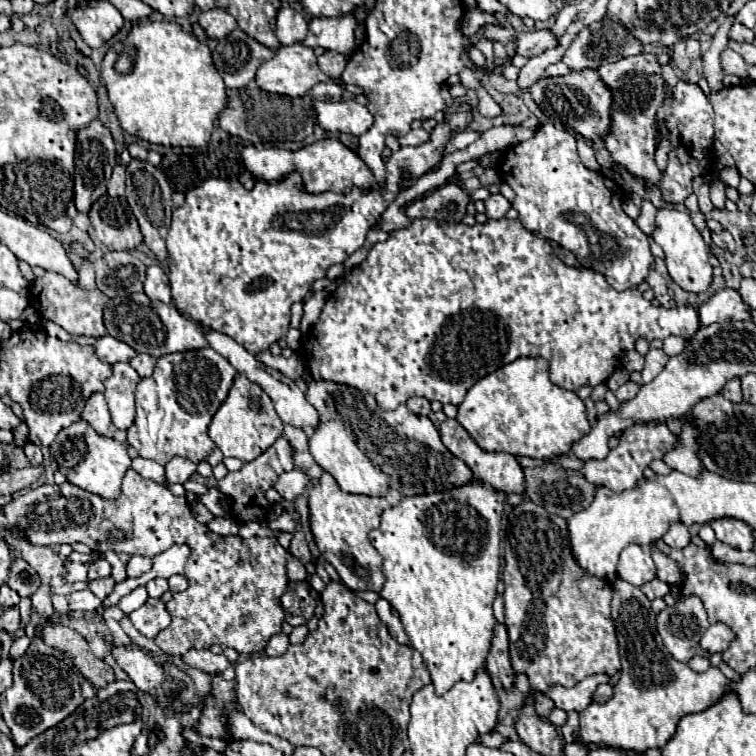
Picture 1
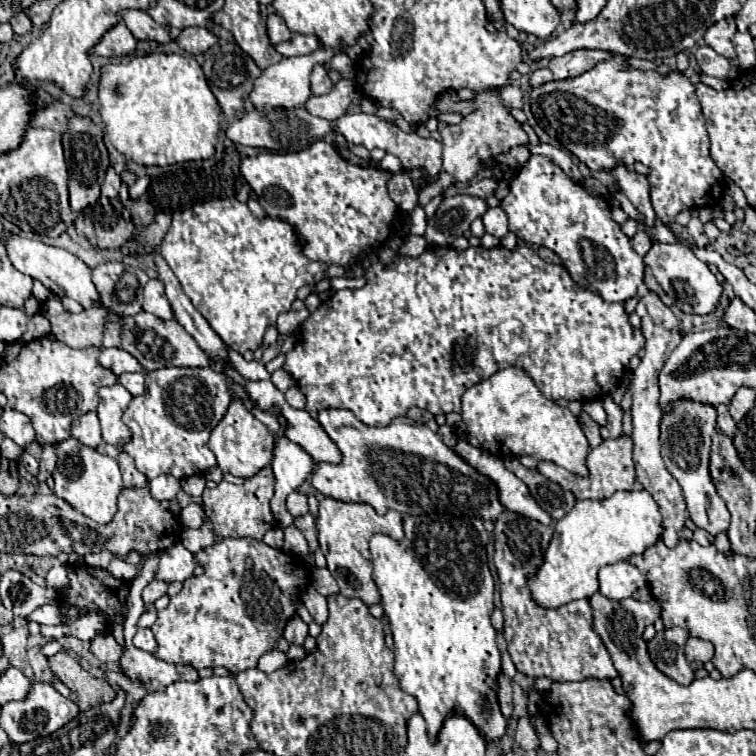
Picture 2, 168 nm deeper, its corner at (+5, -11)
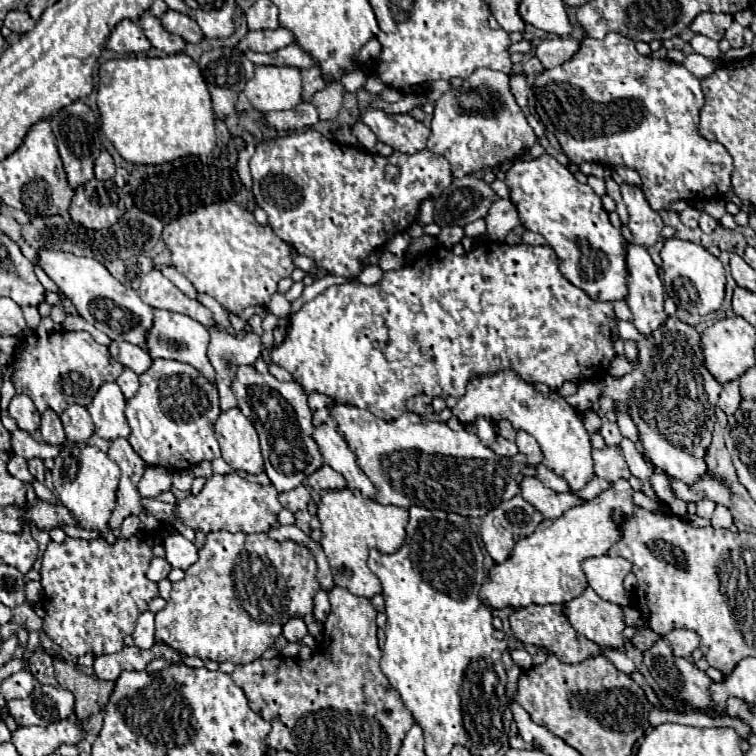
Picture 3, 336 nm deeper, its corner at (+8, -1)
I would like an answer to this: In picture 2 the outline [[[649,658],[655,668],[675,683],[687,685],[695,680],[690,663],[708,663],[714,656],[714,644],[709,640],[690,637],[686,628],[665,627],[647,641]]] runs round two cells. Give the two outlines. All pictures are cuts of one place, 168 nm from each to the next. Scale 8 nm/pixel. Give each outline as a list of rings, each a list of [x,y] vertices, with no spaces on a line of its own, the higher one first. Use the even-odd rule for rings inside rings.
[[[673,626],[665,627],[661,632],[657,632],[652,640],[647,641],[648,655],[655,668],[682,685],[695,680],[694,671],[684,650],[689,638],[690,633],[686,628]]]
[[[690,637],[684,648],[689,663],[708,663],[714,656],[714,644],[709,640]]]

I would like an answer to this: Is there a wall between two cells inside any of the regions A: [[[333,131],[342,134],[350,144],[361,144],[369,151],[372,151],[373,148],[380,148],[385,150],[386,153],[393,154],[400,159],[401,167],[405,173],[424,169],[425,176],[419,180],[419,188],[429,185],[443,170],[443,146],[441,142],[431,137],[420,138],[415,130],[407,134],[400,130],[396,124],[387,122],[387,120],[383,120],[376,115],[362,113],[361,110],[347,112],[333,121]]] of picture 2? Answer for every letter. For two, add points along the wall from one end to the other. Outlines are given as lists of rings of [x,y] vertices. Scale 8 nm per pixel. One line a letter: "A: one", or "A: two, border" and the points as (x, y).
A: one

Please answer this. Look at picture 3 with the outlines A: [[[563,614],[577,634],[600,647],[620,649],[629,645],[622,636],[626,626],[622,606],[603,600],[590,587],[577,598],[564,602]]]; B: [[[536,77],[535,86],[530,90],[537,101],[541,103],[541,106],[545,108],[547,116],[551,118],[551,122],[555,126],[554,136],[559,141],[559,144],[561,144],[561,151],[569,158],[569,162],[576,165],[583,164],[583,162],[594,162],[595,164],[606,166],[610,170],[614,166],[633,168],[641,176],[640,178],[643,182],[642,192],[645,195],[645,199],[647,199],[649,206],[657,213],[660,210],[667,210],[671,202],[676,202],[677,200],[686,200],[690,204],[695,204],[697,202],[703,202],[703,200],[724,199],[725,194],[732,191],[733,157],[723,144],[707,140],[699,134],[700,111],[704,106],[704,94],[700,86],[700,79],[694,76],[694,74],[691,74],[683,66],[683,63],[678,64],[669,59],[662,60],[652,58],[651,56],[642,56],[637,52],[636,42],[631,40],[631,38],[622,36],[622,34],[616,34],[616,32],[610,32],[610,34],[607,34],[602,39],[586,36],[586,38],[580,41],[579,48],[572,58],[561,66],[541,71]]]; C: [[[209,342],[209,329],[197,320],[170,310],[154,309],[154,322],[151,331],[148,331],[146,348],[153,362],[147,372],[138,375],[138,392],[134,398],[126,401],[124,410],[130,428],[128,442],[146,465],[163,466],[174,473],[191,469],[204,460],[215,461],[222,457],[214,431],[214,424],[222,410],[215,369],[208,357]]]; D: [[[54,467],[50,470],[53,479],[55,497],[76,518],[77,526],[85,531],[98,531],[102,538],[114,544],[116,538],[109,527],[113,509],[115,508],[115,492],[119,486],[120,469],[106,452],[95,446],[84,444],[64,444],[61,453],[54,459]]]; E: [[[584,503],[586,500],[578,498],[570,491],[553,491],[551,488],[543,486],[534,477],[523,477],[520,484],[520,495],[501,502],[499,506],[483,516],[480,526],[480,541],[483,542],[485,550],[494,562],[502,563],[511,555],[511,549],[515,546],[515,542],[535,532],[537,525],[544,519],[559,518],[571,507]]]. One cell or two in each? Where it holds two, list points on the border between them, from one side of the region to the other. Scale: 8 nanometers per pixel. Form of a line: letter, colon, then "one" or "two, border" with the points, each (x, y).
A: one
B: one
C: two, border (153, 359), (168, 358), (188, 363), (215, 386)
D: one
E: two, border (519, 495), (526, 499), (544, 518)

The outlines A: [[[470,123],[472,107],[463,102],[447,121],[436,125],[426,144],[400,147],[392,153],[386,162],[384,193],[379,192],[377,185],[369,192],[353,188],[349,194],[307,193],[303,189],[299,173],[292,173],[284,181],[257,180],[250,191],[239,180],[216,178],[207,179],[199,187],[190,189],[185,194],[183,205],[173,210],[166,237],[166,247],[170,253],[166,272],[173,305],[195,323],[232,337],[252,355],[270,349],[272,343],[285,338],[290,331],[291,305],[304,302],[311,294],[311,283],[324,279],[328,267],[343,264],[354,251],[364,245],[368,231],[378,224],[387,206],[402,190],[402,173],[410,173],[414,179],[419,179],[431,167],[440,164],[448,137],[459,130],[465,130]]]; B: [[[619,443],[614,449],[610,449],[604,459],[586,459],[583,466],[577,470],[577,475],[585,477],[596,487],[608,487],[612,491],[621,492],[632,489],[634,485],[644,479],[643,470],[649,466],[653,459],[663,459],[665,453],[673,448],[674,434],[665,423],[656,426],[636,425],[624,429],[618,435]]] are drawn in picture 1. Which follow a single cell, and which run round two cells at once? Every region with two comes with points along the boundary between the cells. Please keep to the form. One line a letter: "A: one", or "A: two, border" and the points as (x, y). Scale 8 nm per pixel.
A: one
B: one

